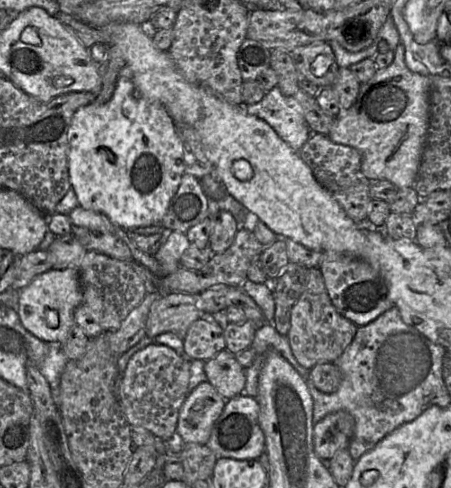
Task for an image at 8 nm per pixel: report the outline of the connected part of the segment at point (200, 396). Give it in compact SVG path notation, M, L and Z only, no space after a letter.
M209 381L197 385L180 408L175 440L205 445L226 401Z

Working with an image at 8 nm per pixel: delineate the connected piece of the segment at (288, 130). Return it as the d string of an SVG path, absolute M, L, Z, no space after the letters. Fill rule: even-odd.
M278 86L255 104L245 105L248 114L267 122L294 151L299 152L311 136L303 108L294 96L285 96Z

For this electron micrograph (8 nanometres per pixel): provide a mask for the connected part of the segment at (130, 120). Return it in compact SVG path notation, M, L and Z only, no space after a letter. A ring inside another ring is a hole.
M119 77L112 98L105 104L90 103L80 107L73 115L68 131L69 153L68 170L71 188L75 191L79 205L87 210L106 215L111 222L124 230L159 225L165 216L172 197L177 192L182 176L185 174L184 149L176 131L174 121L165 107L159 102L150 101L140 95L133 82L128 78Z

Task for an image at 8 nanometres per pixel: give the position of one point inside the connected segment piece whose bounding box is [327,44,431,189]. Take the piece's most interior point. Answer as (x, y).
(388, 123)

